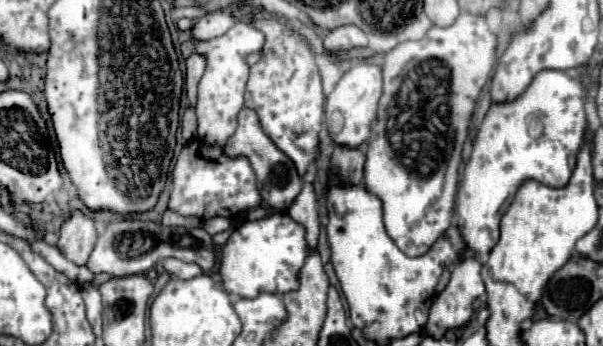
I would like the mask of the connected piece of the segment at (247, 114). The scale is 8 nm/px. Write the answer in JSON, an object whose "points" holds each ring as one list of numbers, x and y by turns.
{"points":[[242,109,240,111,240,121,238,121,238,129,236,133,230,137,230,141,226,143,226,153,228,155,246,155,258,175,258,187,262,191,262,197,264,201,274,207,276,211,286,211,296,195,300,193,302,189,302,179,292,163,290,157,286,157,274,143,272,139,262,131,260,127,260,121,258,121,258,115,254,109]]}

